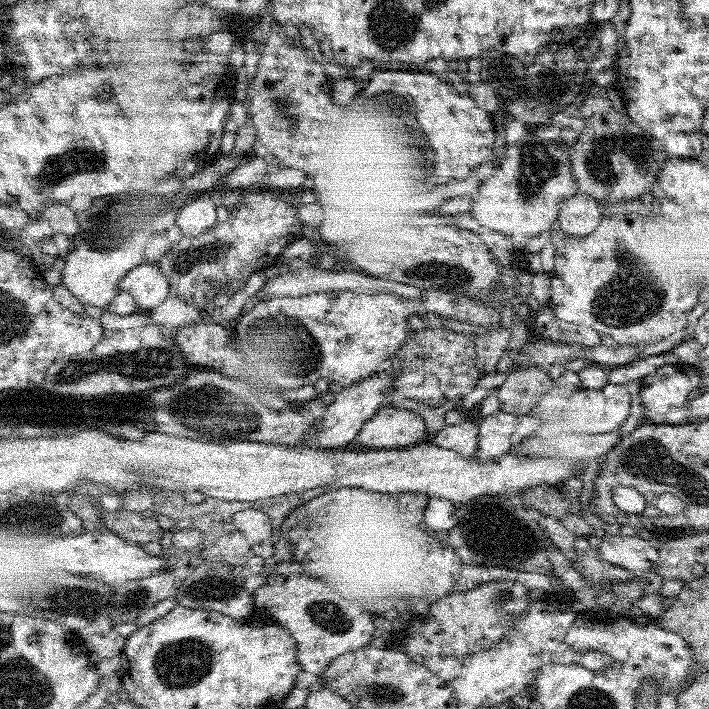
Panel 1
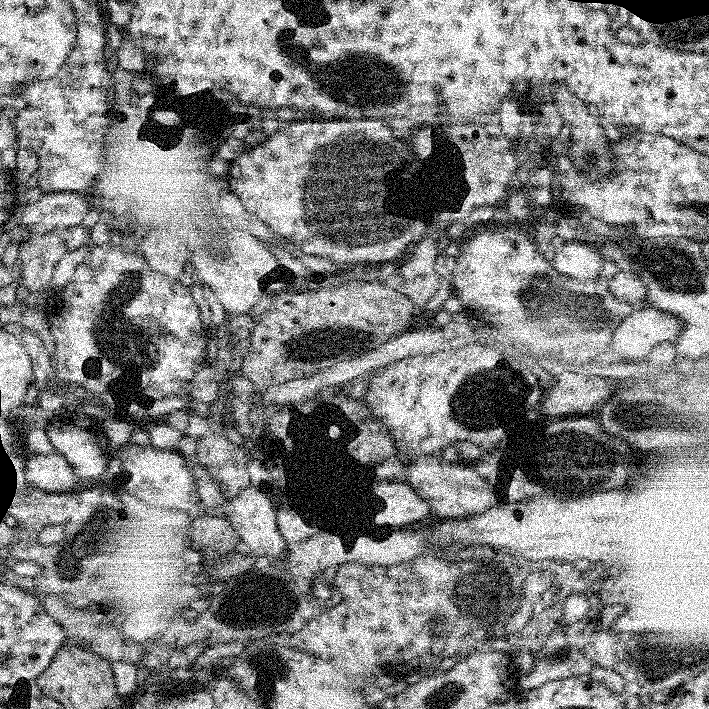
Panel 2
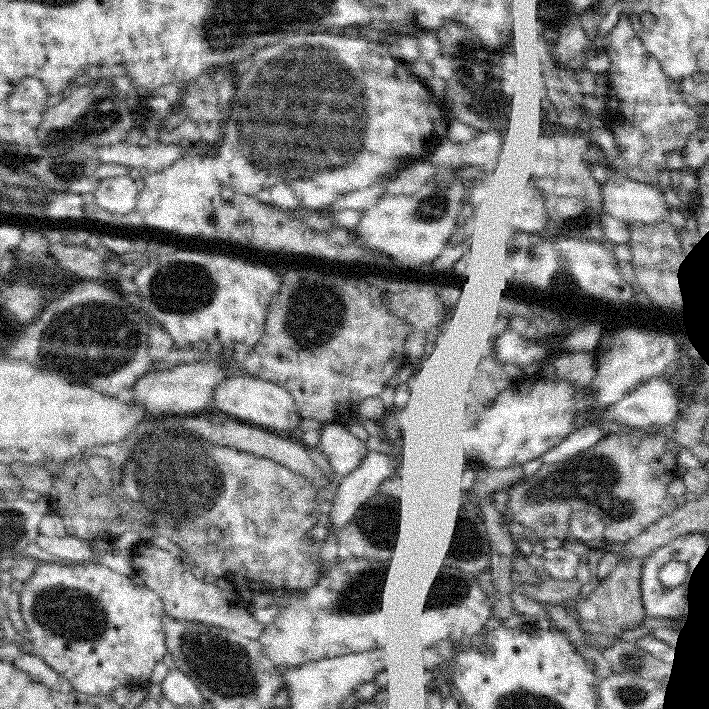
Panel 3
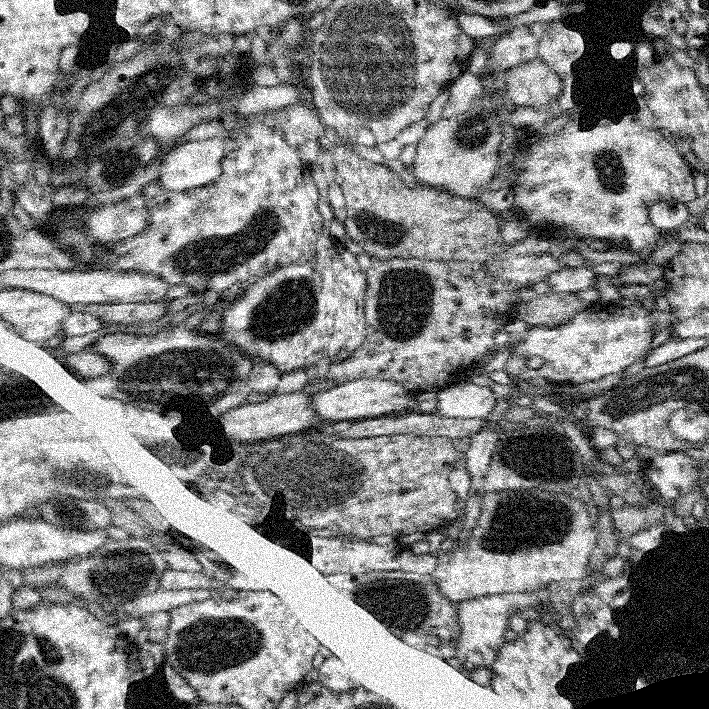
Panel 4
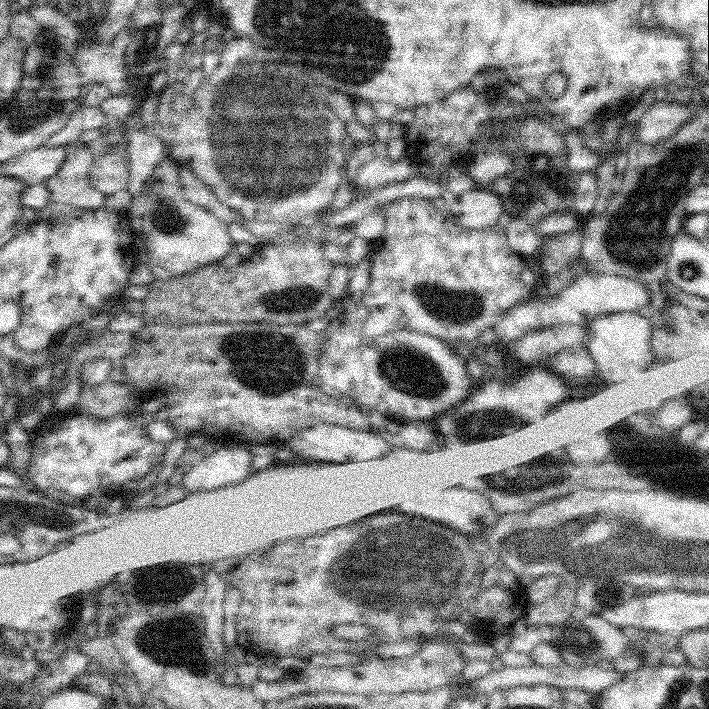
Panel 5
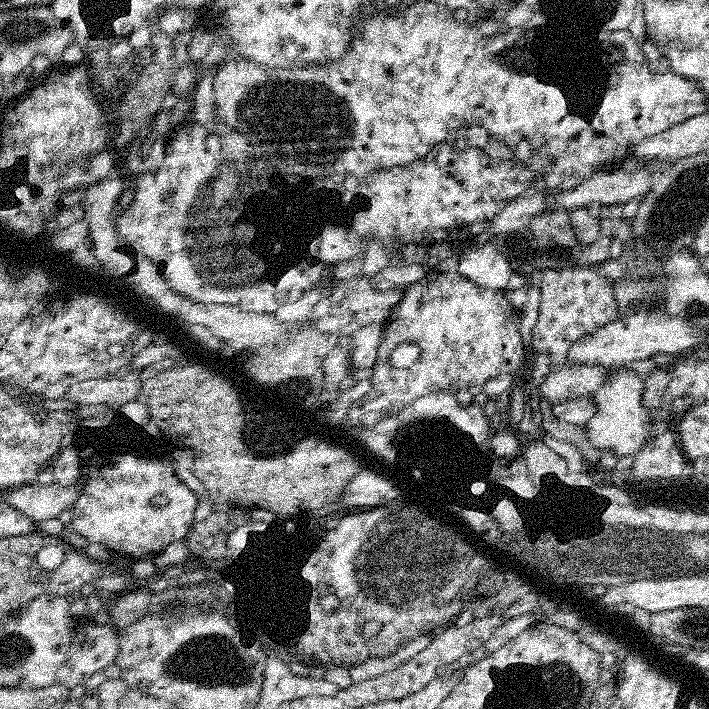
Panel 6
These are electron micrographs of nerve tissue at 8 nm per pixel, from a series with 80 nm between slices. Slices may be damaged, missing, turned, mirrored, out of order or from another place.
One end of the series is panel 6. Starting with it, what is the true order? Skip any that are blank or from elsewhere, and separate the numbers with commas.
6, 5, 4, 3, 2, 1

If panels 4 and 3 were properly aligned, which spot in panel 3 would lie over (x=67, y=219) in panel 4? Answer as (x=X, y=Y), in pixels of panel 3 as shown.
(x=17, y=194)

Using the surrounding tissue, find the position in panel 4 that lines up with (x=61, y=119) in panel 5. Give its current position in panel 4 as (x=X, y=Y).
(x=577, y=6)

